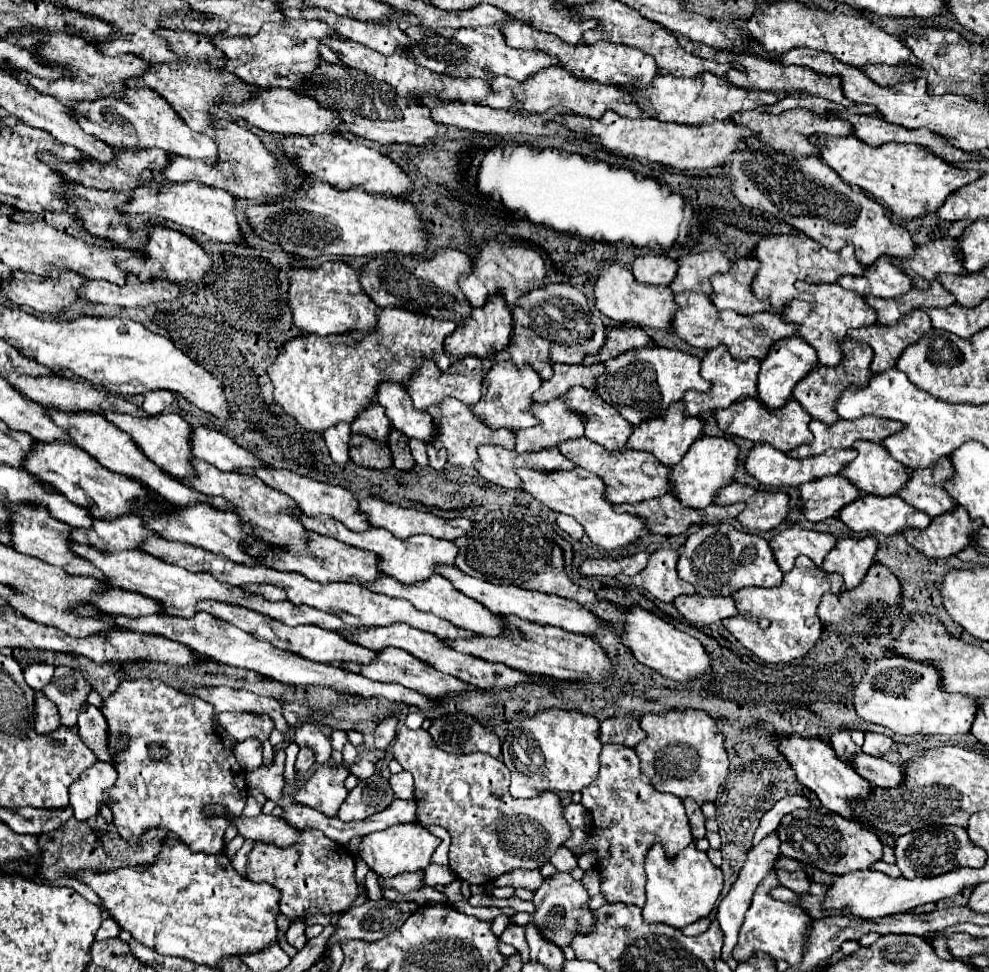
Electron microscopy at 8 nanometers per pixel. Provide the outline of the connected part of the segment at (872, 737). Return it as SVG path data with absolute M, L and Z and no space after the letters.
M866 732L862 752L870 754L870 756L880 756L880 754L888 752L890 746L892 746L892 738L888 738L888 736L880 734L880 732Z

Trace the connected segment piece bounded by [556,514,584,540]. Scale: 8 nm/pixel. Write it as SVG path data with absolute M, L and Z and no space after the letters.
M558 514L556 524L558 524L558 528L560 528L562 532L566 532L568 536L572 536L574 540L580 540L580 538L584 536L582 526L580 526L574 518L570 518L570 516L566 516L566 514Z

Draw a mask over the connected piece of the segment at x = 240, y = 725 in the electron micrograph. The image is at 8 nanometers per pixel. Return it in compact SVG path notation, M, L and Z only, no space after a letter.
M222 712L218 716L220 726L238 742L246 738L258 738L260 742L268 738L268 734L274 728L274 722L270 716L254 716L252 712Z

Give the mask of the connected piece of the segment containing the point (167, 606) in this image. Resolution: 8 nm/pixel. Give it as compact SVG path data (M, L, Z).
M70 544L70 550L78 556L82 556L84 560L92 562L98 570L102 570L102 574L104 574L102 584L104 586L108 586L108 588L128 588L130 592L142 592L142 596L150 596L152 600L162 600L162 612L170 614L170 616L190 618L190 616L196 614L194 606L200 600L216 600L216 602L224 602L224 604L244 606L244 608L250 608L254 612L262 612L262 614L266 614L274 620L282 620L284 624L290 624L290 626L318 624L320 628L330 628L330 630L352 628L352 626L344 624L334 614L326 614L326 612L320 612L320 610L310 608L310 606L296 606L296 604L290 604L288 600L270 602L270 600L264 600L258 594L252 594L252 592L244 590L244 588L218 582L214 576L210 576L206 572L192 574L192 572L186 572L184 568L166 564L166 562L146 554L146 552L106 552L106 550L90 548L86 544Z

